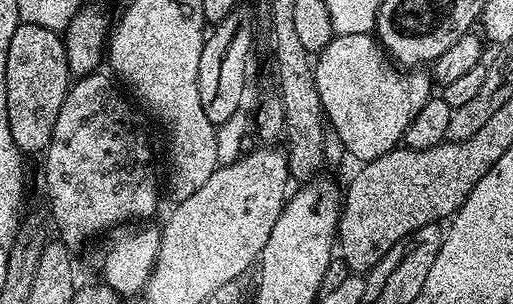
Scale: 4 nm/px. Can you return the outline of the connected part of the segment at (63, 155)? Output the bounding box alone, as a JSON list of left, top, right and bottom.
[44,70,158,246]

